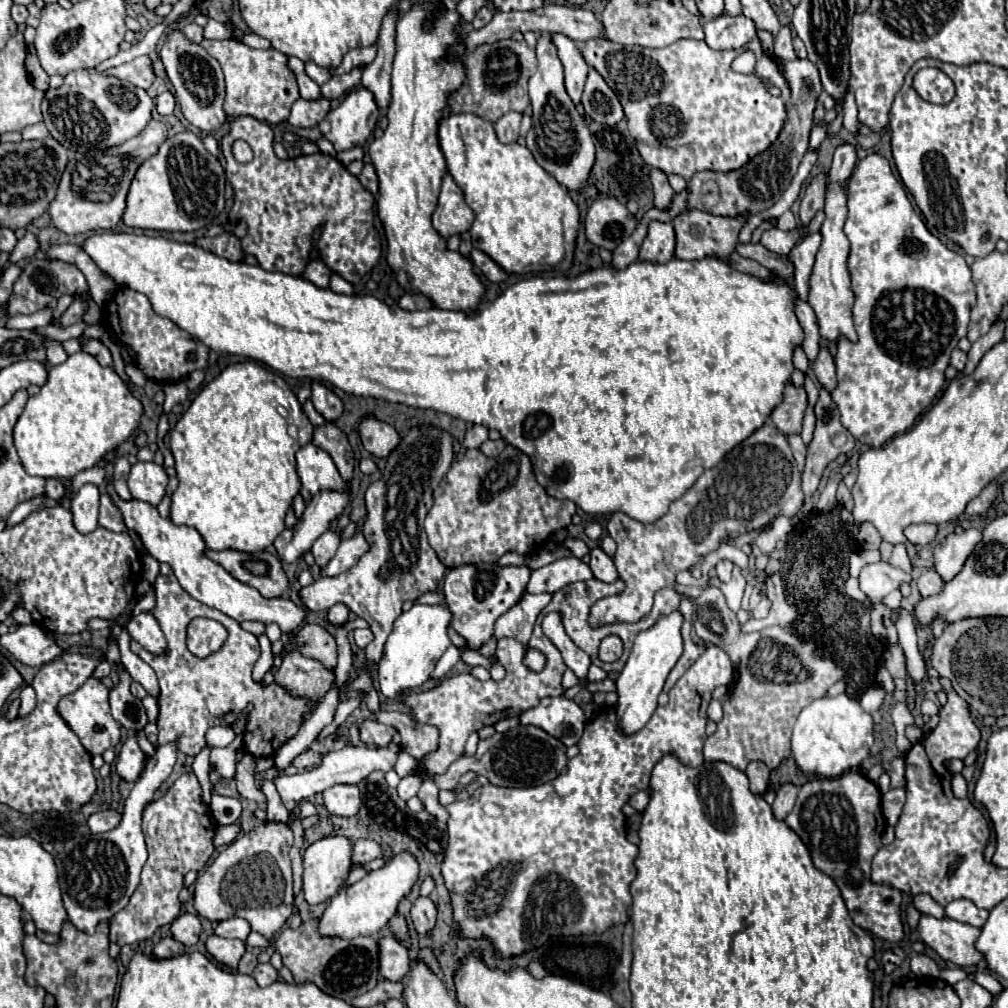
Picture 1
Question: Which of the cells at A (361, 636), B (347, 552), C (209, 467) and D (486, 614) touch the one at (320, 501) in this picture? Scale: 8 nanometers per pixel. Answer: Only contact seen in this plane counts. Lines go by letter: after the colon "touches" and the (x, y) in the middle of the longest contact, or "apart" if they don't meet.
A: apart
B: apart
C: touches (277, 536)
D: apart

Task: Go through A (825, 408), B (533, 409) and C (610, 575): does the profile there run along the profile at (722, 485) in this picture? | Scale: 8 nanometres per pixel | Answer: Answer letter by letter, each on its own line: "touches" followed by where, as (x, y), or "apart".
A: touches (801, 486)
B: touches (693, 484)
C: touches (615, 567)

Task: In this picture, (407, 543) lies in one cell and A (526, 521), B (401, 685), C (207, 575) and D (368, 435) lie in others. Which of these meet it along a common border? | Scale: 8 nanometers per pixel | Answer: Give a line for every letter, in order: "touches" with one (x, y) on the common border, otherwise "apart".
A: touches (425, 518)
B: touches (387, 636)
C: touches (305, 607)
D: touches (393, 448)

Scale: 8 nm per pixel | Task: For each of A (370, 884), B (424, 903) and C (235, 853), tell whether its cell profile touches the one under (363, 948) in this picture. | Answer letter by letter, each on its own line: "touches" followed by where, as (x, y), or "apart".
A: touches (339, 936)
B: apart
C: touches (279, 931)

